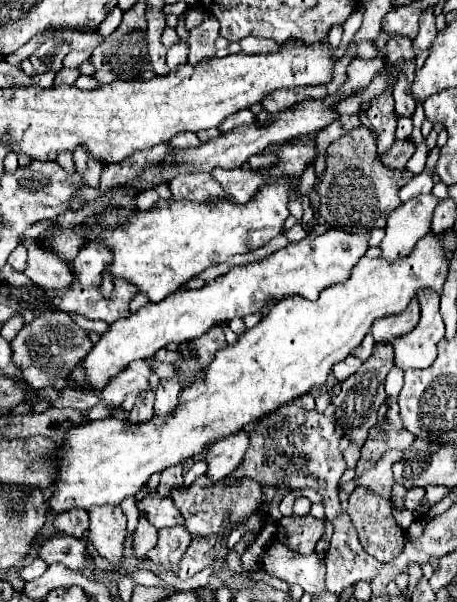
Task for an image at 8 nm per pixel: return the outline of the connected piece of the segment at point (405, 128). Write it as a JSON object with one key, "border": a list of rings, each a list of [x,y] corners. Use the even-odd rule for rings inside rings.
{"border":[[[400,117],[398,119],[395,137],[396,139],[408,139],[413,130],[413,123],[411,118]]]}

